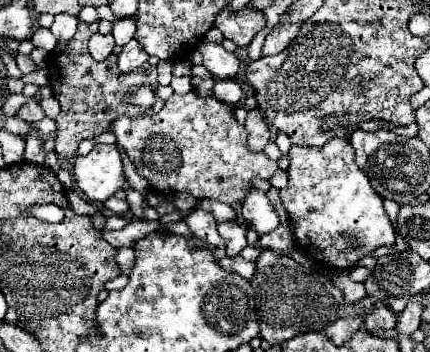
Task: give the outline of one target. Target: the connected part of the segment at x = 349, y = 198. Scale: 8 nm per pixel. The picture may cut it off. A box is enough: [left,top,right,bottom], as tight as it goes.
[280,138,396,270]

